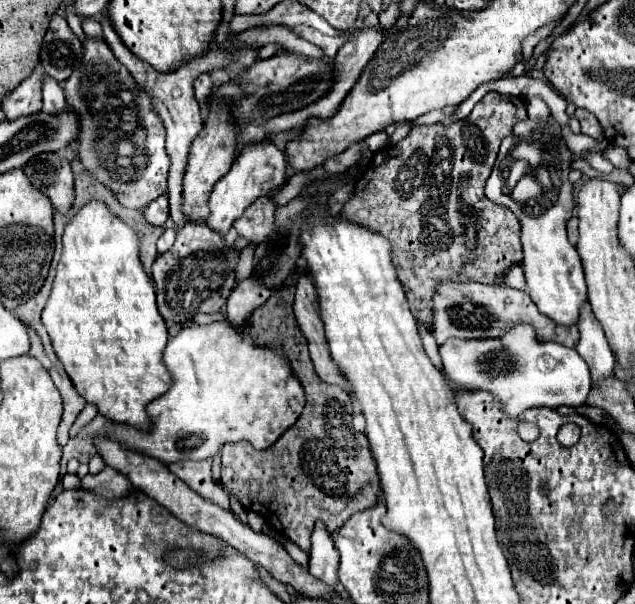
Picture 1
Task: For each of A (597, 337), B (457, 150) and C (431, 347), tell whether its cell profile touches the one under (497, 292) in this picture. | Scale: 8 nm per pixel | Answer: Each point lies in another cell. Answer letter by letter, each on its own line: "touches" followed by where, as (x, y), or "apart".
A: touches (579, 335)
B: touches (456, 280)
C: touches (434, 338)

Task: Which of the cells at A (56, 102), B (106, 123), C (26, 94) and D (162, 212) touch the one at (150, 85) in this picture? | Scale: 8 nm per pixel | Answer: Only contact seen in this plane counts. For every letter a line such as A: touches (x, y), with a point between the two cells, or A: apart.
A: apart
B: touches (150, 102)
C: apart
D: touches (168, 203)

